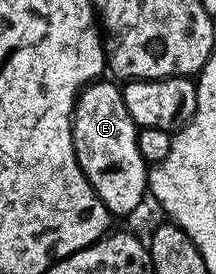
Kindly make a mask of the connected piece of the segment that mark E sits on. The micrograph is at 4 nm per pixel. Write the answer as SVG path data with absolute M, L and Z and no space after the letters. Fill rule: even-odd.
M113 80L91 81L78 95L74 105L72 143L80 171L115 218L134 213L148 197L148 166L138 146L138 124L124 107L124 95Z

